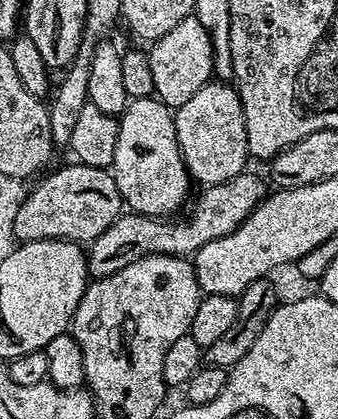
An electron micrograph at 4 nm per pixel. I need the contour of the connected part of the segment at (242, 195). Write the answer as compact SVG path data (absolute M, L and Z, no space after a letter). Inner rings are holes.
M245 169L237 177L224 183L213 183L202 188L203 191L190 204L191 212L188 215L180 214L178 217L152 217L149 215L136 215L124 213L101 237L97 237L89 244L87 251L87 269L95 279L104 279L117 269L125 269L146 255L182 255L194 256L209 241L217 237L225 237L233 233L233 229L240 227L253 213L257 204L265 198L263 183L250 170Z

